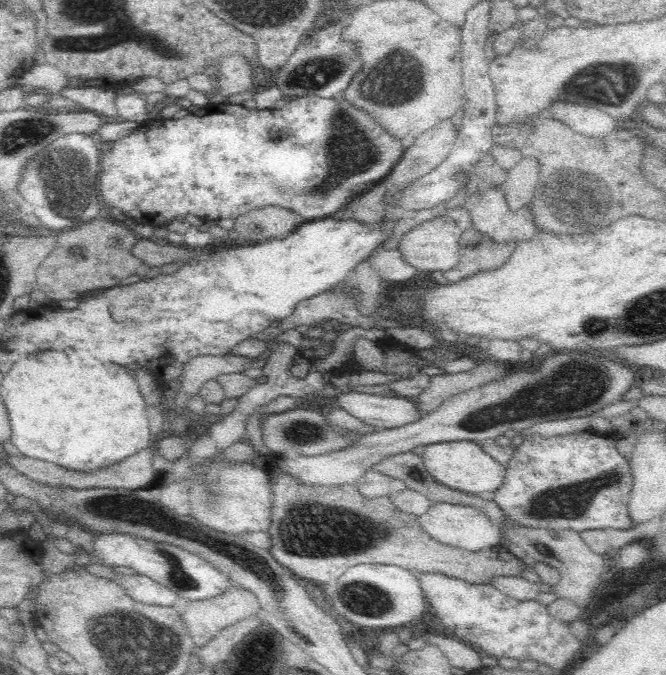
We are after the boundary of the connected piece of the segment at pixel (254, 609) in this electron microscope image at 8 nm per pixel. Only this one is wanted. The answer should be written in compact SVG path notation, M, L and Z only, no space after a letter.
M232 584L220 596L204 600L186 601L185 605L181 606L181 619L196 647L204 646L207 642L210 642L222 628L228 628L231 624L241 622L252 615L260 615L260 606L255 594L236 584Z

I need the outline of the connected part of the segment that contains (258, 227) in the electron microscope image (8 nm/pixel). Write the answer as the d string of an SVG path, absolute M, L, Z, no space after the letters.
M266 206L260 210L250 210L235 218L234 222L232 232L235 234L242 234L248 240L266 242L262 238L276 238L282 234L290 235L296 226L301 226L306 220L302 220L302 216L291 210Z

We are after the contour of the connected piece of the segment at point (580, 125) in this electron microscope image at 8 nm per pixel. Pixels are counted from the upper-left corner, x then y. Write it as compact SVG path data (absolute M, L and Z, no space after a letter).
M554 102L552 106L548 106L548 110L556 120L562 120L574 132L580 132L584 136L602 138L620 127L618 121L612 116L596 108L584 108L570 102Z

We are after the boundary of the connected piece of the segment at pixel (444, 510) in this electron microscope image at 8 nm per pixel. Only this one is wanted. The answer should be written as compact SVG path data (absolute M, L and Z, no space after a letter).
M449 502L431 503L426 514L418 518L420 526L426 534L430 534L434 540L444 542L448 546L456 546L464 550L476 552L490 546L500 544L502 536L488 515L474 506L452 504Z

